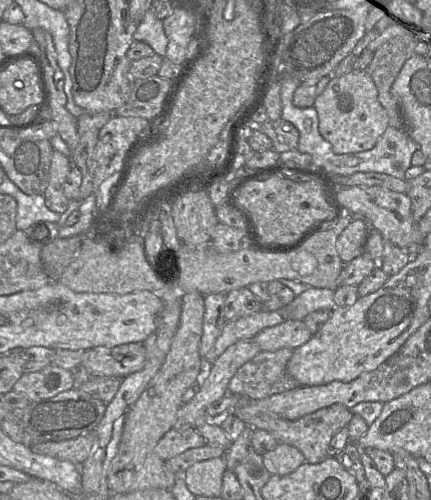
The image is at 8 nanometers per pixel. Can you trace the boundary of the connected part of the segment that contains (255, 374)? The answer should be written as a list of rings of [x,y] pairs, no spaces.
[[[293,350],[260,351],[237,370],[229,382],[228,392],[258,400],[299,387],[299,383],[286,372]]]

